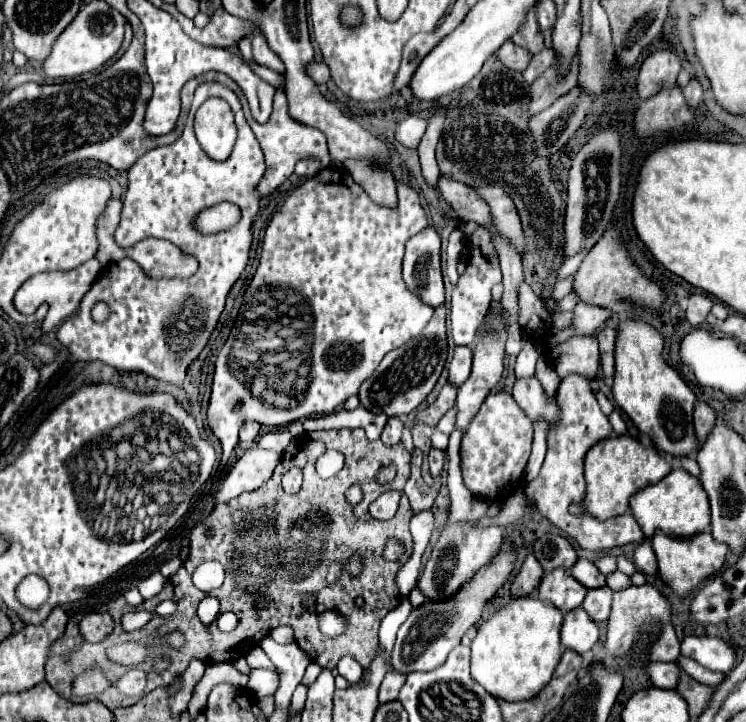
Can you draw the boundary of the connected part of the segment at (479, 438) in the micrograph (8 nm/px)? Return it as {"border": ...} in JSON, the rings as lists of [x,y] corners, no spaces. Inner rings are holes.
{"border":[[[506,392],[488,394],[478,414],[468,424],[460,444],[460,466],[464,484],[474,496],[508,496],[514,490],[512,478],[522,478],[532,448],[532,422]]]}

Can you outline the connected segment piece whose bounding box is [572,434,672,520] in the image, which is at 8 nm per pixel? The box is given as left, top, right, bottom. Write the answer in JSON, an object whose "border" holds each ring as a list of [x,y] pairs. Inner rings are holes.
{"border":[[[630,434],[622,436],[610,436],[600,442],[596,442],[586,458],[584,458],[584,478],[586,478],[586,492],[584,500],[580,504],[572,504],[572,512],[576,516],[588,512],[590,516],[596,516],[598,520],[608,520],[612,516],[620,516],[628,508],[628,498],[650,486],[660,482],[672,468],[668,466],[662,452],[654,446],[642,446],[636,438]]]}

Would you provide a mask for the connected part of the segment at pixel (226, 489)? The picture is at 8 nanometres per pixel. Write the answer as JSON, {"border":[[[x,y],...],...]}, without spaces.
{"border":[[[260,448],[248,450],[232,466],[224,484],[216,492],[214,502],[216,504],[228,502],[228,500],[240,496],[242,492],[252,492],[252,490],[260,488],[272,476],[272,472],[280,460],[282,460],[282,454],[278,454],[278,452],[260,450]]]}

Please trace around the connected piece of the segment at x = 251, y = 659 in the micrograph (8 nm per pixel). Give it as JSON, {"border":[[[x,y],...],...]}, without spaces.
{"border":[[[256,646],[250,650],[250,652],[246,654],[245,659],[249,666],[268,668],[270,670],[274,670],[274,672],[277,673],[275,666],[259,646]]]}

